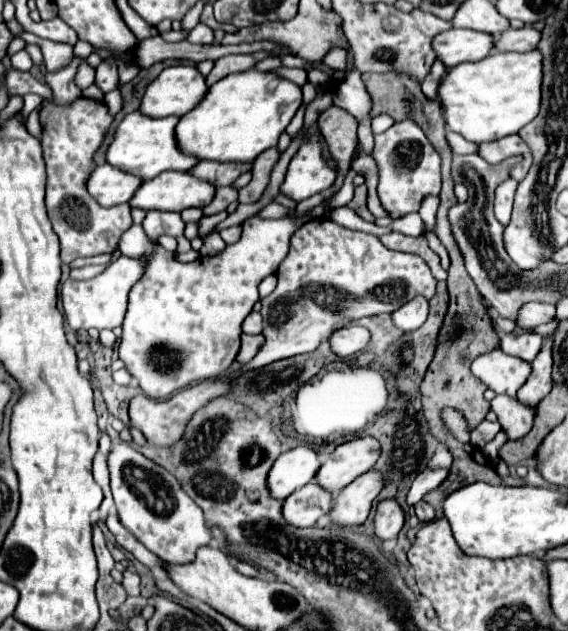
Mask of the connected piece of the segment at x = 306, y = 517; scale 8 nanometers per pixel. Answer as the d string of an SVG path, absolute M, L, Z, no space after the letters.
M310 481L302 489L294 491L282 503L284 519L294 527L312 527L320 517L328 515L332 505L332 495Z

